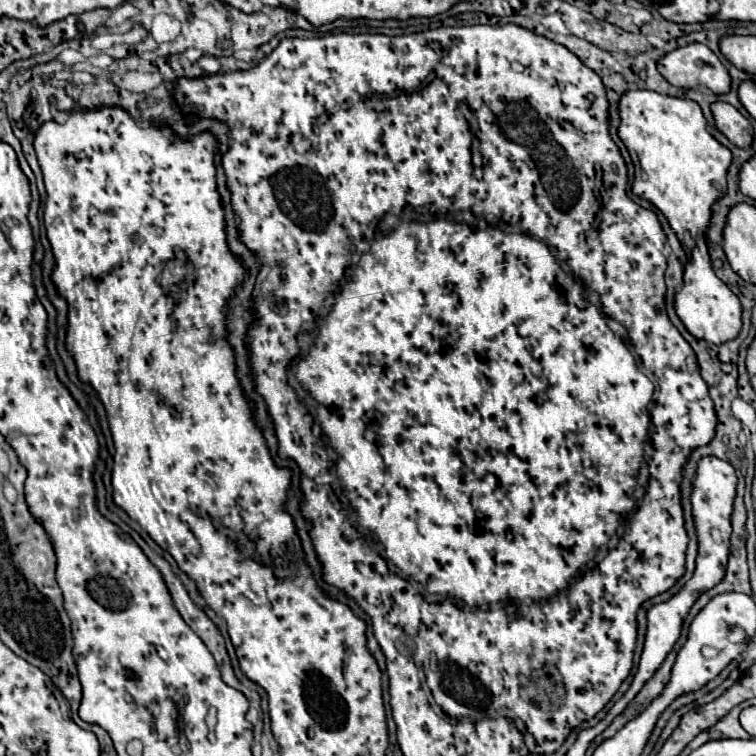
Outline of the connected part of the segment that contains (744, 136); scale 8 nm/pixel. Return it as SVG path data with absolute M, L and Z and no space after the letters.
M713 102L711 112L715 118L715 126L723 132L735 146L749 148L753 140L753 126L749 120L731 104L727 102Z

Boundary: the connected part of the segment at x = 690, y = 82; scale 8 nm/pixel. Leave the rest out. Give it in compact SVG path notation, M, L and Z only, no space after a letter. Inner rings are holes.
M691 42L683 48L667 52L659 62L657 70L679 88L693 88L695 84L705 84L715 94L729 92L731 78L721 60L705 44Z

